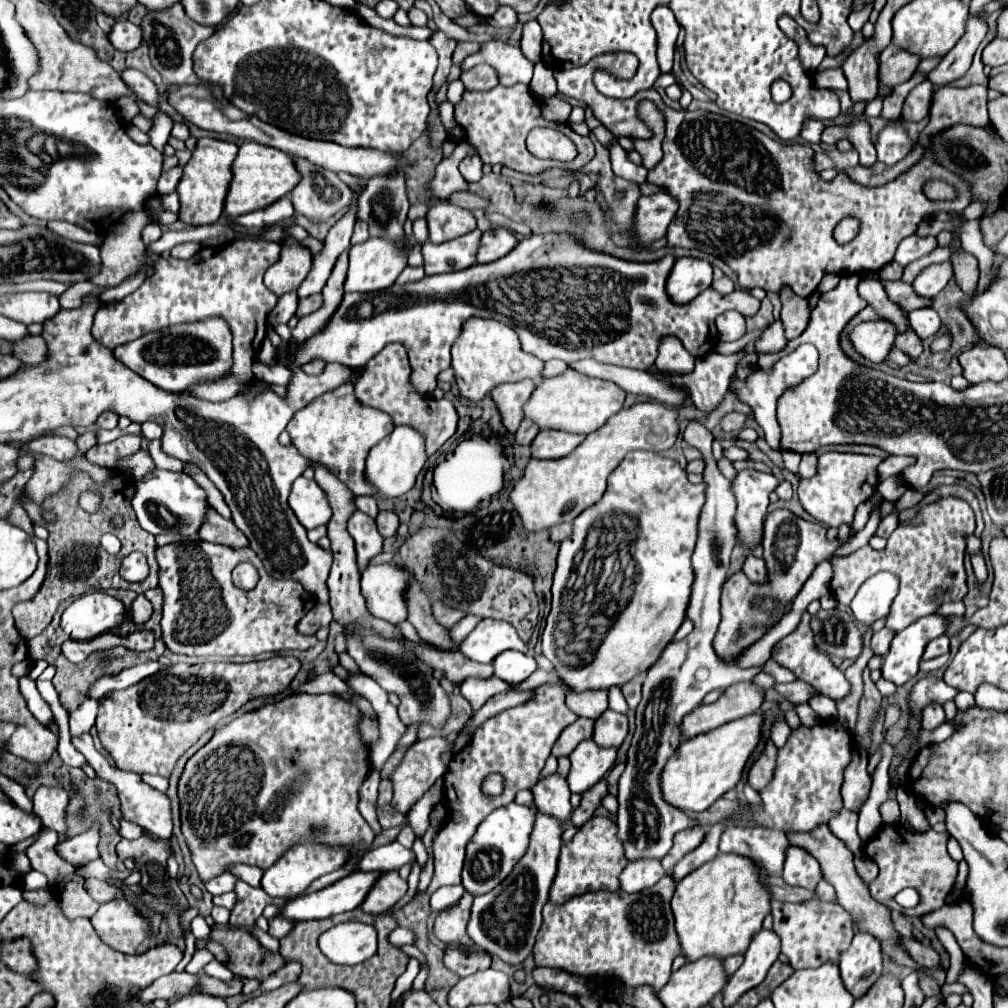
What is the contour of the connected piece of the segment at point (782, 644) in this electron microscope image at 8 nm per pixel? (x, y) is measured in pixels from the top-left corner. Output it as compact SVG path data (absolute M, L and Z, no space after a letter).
M805 613L803 619L801 619L801 623L799 623L799 627L797 627L797 631L793 631L793 633L787 635L787 637L783 637L783 639L775 645L775 649L773 649L773 659L775 659L779 665L783 665L783 667L787 667L789 671L793 671L797 679L813 685L819 693L823 693L823 695L827 695L827 697L831 697L831 699L835 699L835 701L841 701L843 697L847 697L847 695L851 693L851 683L849 683L849 681L845 679L845 675L831 663L829 655L825 655L825 653L821 653L821 651L815 649L813 631L811 631L811 627L809 627L809 619L811 619L811 615Z

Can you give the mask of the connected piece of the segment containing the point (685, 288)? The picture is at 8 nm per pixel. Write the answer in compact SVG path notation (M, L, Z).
M681 257L667 279L667 293L675 303L689 303L713 281L711 263L697 257Z

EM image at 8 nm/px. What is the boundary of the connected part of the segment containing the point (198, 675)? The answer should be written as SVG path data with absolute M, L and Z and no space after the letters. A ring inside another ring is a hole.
M287 655L287 657L271 657L265 661L253 661L253 663L203 663L203 665L169 665L161 671L157 671L151 677L145 677L137 685L131 685L123 691L111 691L99 701L99 713L97 713L97 733L101 737L103 747L111 753L115 759L115 765L125 771L133 773L157 773L163 777L169 777L173 771L173 765L177 759L211 727L215 727L223 717L233 715L237 709L241 709L247 701L257 697L275 697L283 693L297 671L301 669L301 663Z

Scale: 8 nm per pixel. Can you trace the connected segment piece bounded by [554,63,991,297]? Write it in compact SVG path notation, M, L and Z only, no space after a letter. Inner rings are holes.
M587 63L585 67L569 69L569 71L554 72L554 78L555 81L557 81L559 93L561 93L561 95L567 95L567 97L575 97L575 99L579 99L579 101L585 101L585 103L593 109L593 115L595 115L595 117L597 117L597 119L599 119L599 121L601 121L601 123L603 123L615 137L629 137L629 139L651 139L651 137L653 137L653 131L651 131L651 129L639 119L639 115L637 115L637 107L639 107L641 99L649 99L651 103L655 103L657 109L659 109L659 111L663 113L663 117L665 117L663 159L661 159L661 163L659 163L653 171L648 172L647 181L665 187L665 191L671 193L673 197L677 197L677 201L679 201L677 217L671 221L671 225L669 225L669 229L667 229L667 241L669 241L669 247L685 247L685 249L693 249L693 247L695 247L695 249L699 249L699 251L711 253L711 255L723 259L723 261L737 273L737 277L739 277L739 285L741 285L743 289L749 291L749 289L753 289L753 287L761 287L761 289L765 289L765 291L773 291L773 293L777 293L777 295L781 293L783 287L789 287L795 295L799 295L799 297L809 297L809 295L817 289L819 281L821 281L827 273L835 273L835 275L845 275L845 273L865 273L865 271L873 271L873 273L875 273L875 271L879 271L883 265L887 265L887 263L893 261L895 251L897 251L897 245L901 243L901 239L905 239L907 235L915 233L921 221L925 221L927 217L933 217L933 215L939 213L939 211L955 211L955 213L961 213L961 211L971 203L971 199L973 199L971 185L969 185L969 181L959 179L957 173L945 169L945 167L935 159L935 155L933 155L933 151L931 151L931 139L933 139L933 135L939 135L939 131L947 131L949 127L953 127L953 125L957 125L957 123L965 123L965 125L973 125L973 127L985 127L985 129L991 129L991 121L989 121L989 115L987 115L987 87L983 87L983 85L971 85L971 87L965 87L965 89L959 89L959 87L941 87L941 89L937 89L935 95L933 95L933 105L931 105L931 113L929 113L929 123L927 123L927 127L925 127L925 129L921 131L921 135L919 135L919 145L925 149L925 155L919 159L919 163L915 163L909 171L901 173L901 175L899 175L897 179L893 179L891 183L887 183L887 185L883 185L883 187L869 189L869 187L861 187L861 185L853 183L845 173L837 173L837 177L835 177L833 181L829 181L829 183L823 181L823 179L817 175L817 171L815 171L813 149L811 149L809 145L797 145L797 143L795 143L795 145L783 145L783 143L773 141L771 137L763 135L763 133L757 131L757 129L751 129L751 127L747 127L747 125L743 125L743 123L737 123L737 121L729 121L729 119L725 119L725 117L721 117L721 115L715 115L715 113L705 113L705 111L675 111L675 109L667 107L667 105L663 103L663 99L659 97L659 93L653 91L653 89L651 89L651 91L641 91L641 93L637 93L637 95L631 97L631 99L609 99L609 97L601 95L601 93L595 89L591 77L593 77L593 67L591 67L591 63ZM931 177L945 179L947 183L951 183L951 185L957 189L959 197L957 197L955 201L941 201L941 203L933 203L933 201L929 201L929 199L923 195L921 187L923 187L923 183L925 183L927 179L931 179ZM845 217L857 217L857 219L861 221L861 231L859 231L859 235L857 235L851 243L847 243L847 245L839 245L839 243L833 239L833 229L835 229L835 225L837 225L841 219L845 219Z

